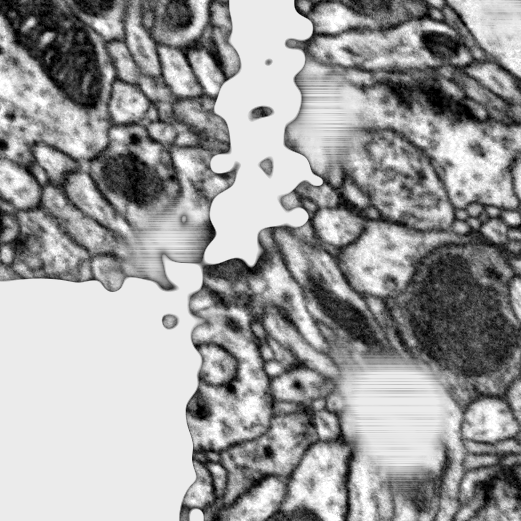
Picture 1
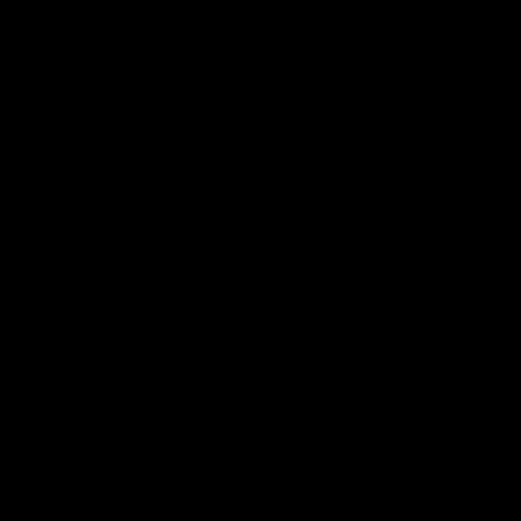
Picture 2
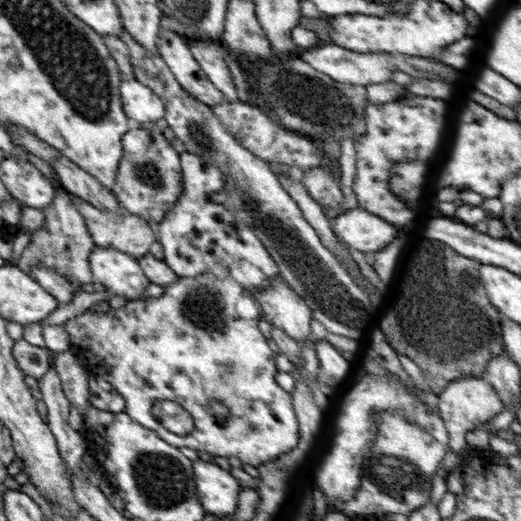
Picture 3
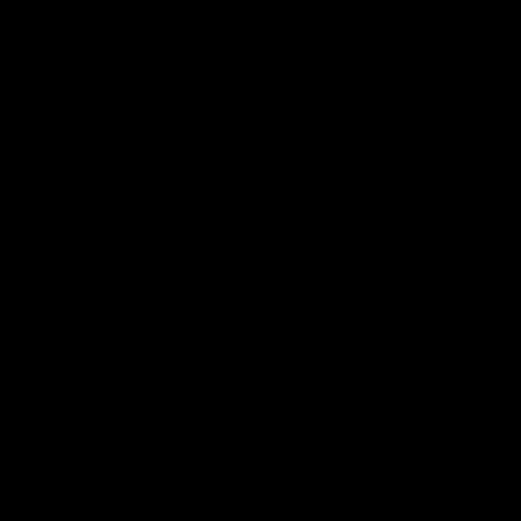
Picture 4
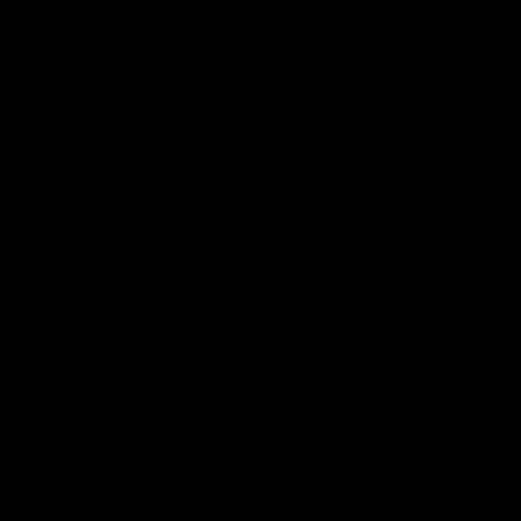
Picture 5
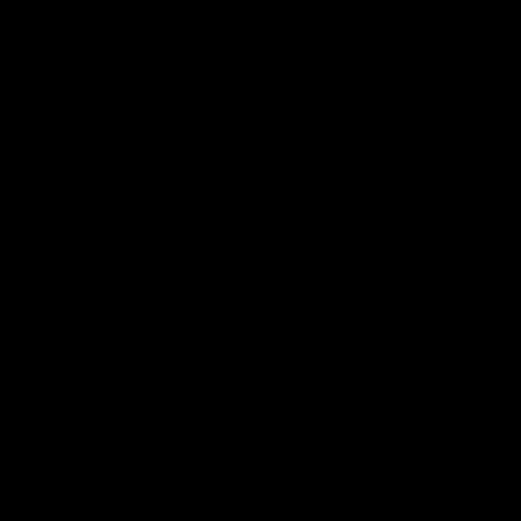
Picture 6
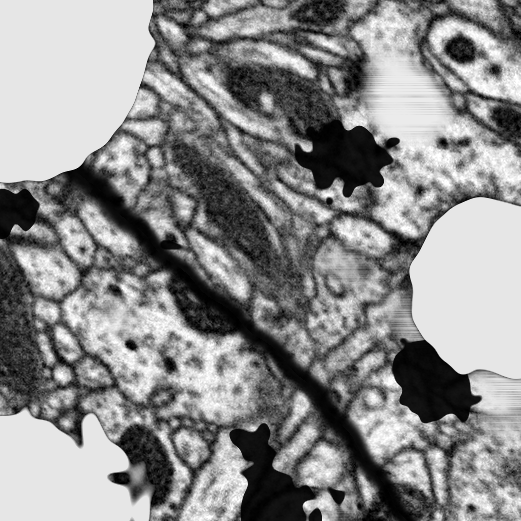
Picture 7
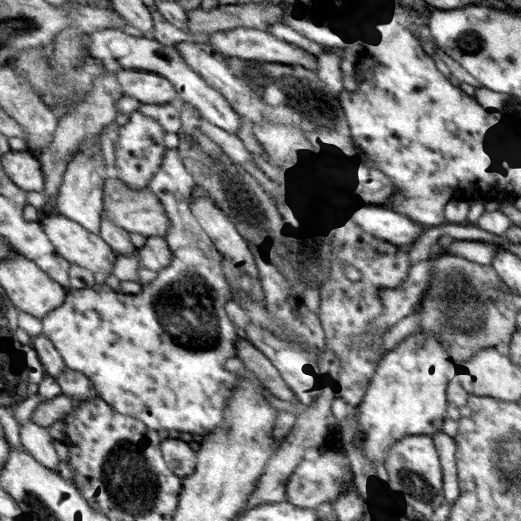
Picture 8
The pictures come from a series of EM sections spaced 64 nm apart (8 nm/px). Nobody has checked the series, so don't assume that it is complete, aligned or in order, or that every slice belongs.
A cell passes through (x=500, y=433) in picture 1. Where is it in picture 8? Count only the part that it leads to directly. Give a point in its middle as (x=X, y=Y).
(x=489, y=374)

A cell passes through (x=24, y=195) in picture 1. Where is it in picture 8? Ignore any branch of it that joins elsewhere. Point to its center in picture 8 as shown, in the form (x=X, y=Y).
(x=24, y=168)

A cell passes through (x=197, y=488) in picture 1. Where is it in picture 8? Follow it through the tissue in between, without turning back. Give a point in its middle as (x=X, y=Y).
(x=180, y=458)

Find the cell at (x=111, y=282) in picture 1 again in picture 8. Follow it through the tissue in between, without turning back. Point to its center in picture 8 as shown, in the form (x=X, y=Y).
(x=81, y=246)

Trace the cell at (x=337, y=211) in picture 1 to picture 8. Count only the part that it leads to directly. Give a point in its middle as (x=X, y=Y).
(x=383, y=223)

